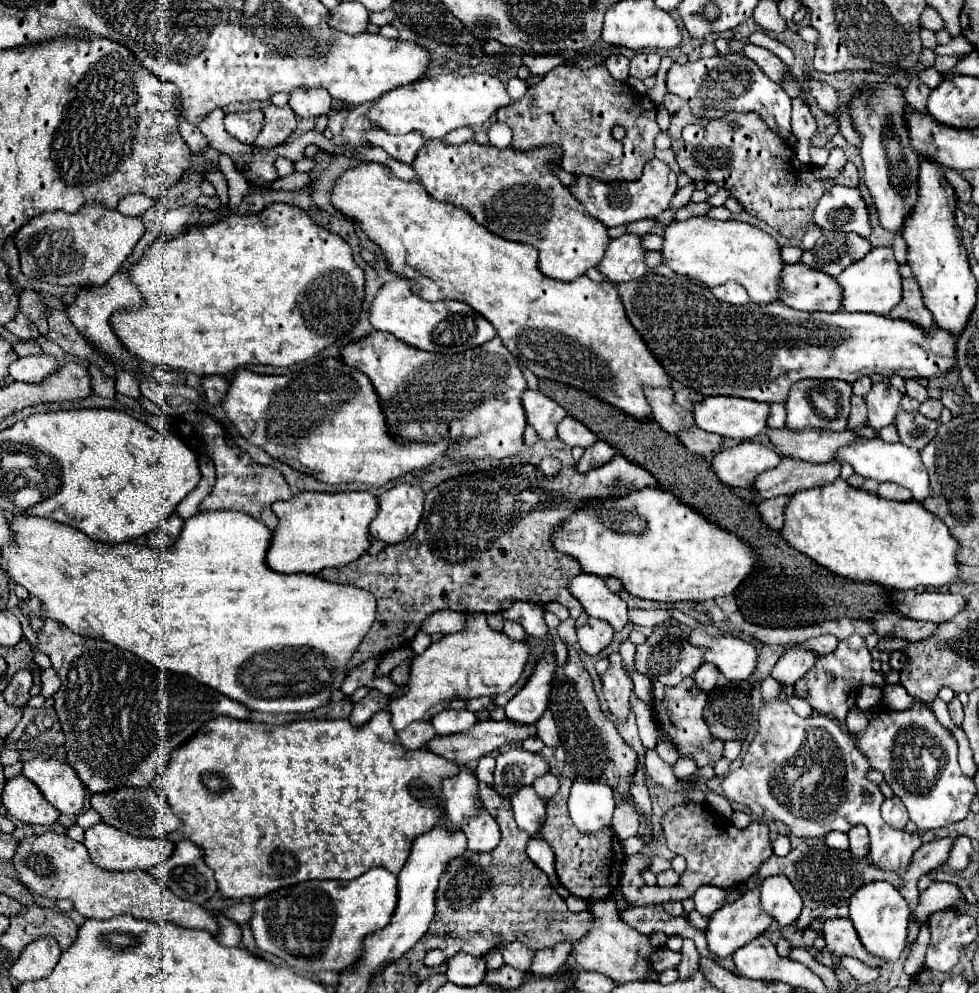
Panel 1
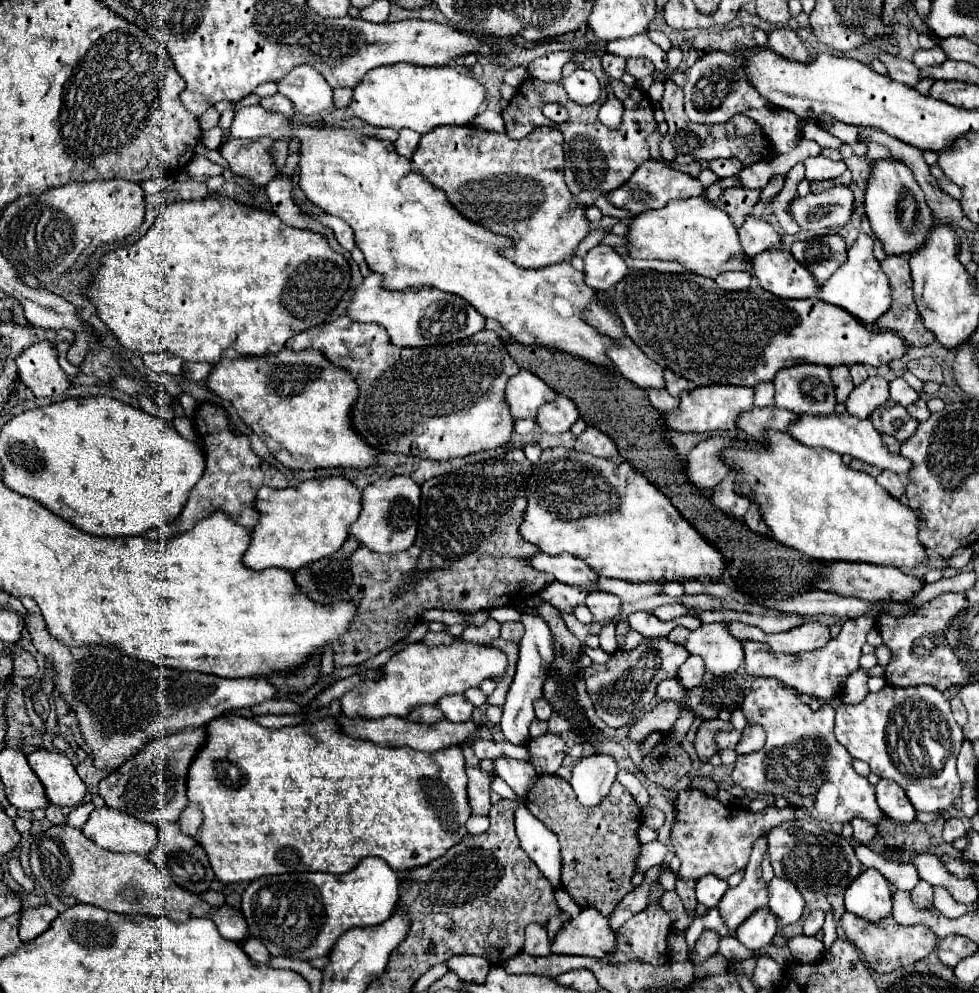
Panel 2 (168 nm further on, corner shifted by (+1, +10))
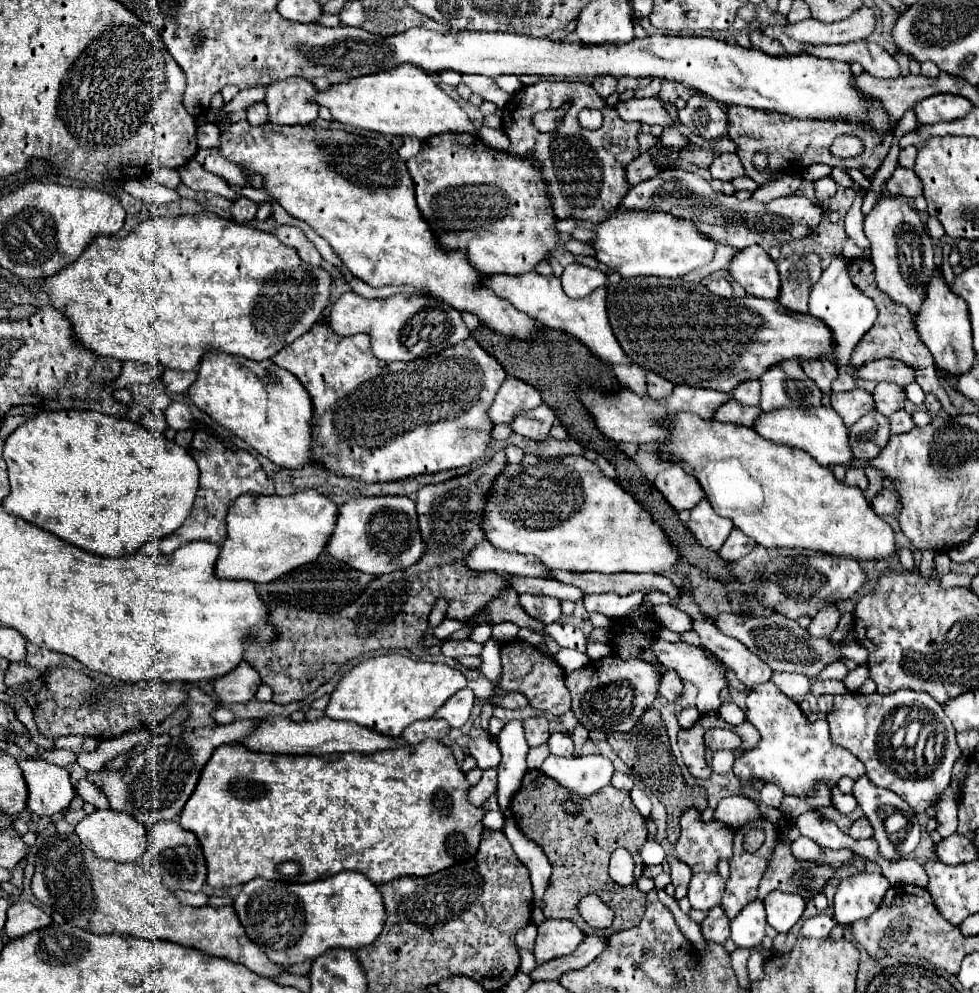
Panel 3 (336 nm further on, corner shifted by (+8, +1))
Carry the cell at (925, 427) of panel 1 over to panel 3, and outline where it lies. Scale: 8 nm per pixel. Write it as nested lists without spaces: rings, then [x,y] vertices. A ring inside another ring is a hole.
[[[878,411],[866,413],[850,427],[850,443],[856,459],[874,459],[890,441],[890,421]]]

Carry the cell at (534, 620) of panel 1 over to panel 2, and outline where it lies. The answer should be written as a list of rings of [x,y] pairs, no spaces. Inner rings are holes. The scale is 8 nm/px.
[[[521,614],[523,616],[523,626],[525,626],[525,636],[519,642],[519,660],[517,660],[517,672],[511,684],[511,690],[507,694],[507,702],[503,706],[503,718],[501,718],[501,732],[505,736],[507,742],[523,746],[531,740],[529,736],[529,724],[535,718],[535,710],[533,710],[533,700],[543,696],[543,684],[545,678],[549,674],[549,668],[553,664],[553,644],[551,638],[553,634],[549,632],[549,626],[539,618],[539,616],[529,616],[529,614]]]

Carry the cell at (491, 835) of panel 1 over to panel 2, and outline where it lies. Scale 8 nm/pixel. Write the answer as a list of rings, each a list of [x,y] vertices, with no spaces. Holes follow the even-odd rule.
[[[467,768],[467,794],[469,794],[469,804],[473,814],[489,814],[491,802],[489,802],[489,792],[491,792],[491,780],[495,778],[495,772],[483,772],[481,768]]]

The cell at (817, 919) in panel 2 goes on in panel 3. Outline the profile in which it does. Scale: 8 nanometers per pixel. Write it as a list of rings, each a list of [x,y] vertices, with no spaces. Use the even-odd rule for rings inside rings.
[[[820,913],[816,917],[810,917],[804,921],[802,929],[800,929],[800,935],[802,937],[826,937],[828,931],[836,925],[836,919],[834,915],[826,915],[826,913]]]

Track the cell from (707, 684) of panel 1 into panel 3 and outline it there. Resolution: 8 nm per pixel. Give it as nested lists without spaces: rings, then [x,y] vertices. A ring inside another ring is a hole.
[[[666,671],[660,681],[660,695],[668,699],[668,703],[676,703],[684,693],[684,681],[674,671]]]

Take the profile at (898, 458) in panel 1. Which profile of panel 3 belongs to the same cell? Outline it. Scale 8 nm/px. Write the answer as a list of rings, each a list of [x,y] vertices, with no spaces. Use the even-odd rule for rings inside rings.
[[[794,407],[794,409],[776,409],[762,413],[754,423],[754,431],[760,433],[764,439],[774,443],[784,443],[788,447],[798,447],[810,453],[820,465],[834,467],[834,465],[852,465],[854,453],[850,451],[850,437],[848,427],[842,425],[842,419],[832,407]]]

